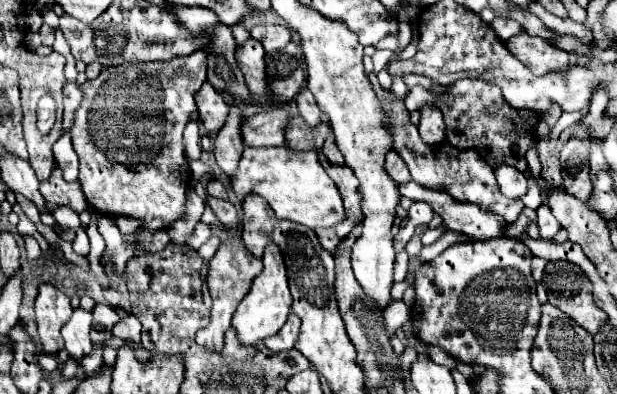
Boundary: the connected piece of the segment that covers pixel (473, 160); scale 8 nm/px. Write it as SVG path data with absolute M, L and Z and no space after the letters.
M382 103L384 111L390 113L390 129L394 135L394 149L400 153L400 157L406 161L412 179L428 189L446 191L460 203L474 203L482 211L492 211L494 215L500 215L502 219L508 219L508 223L516 221L516 217L522 213L524 205L520 199L508 199L500 193L496 179L492 175L492 167L478 155L474 149L456 149L450 143L444 143L442 147L426 145L420 135L418 127L408 121L408 113L404 103Z

